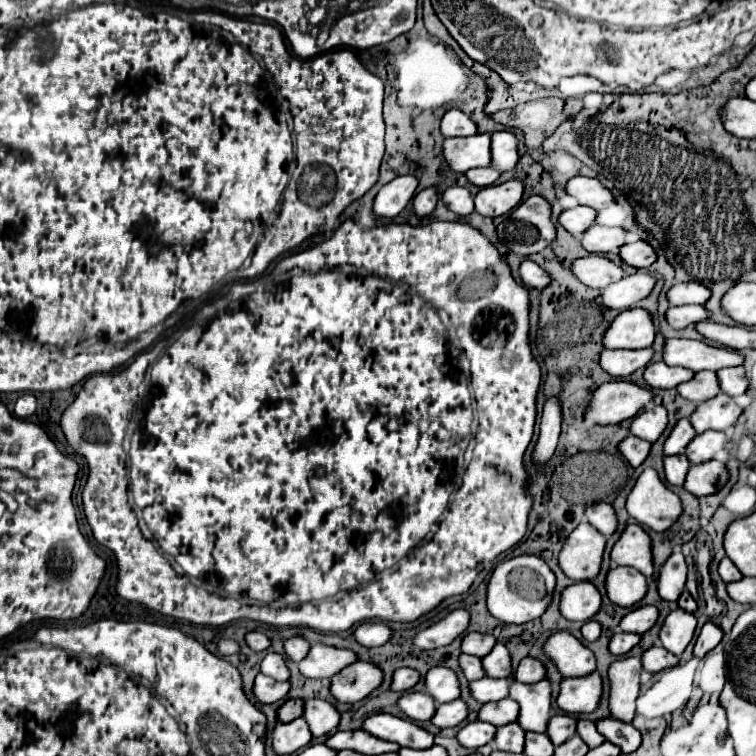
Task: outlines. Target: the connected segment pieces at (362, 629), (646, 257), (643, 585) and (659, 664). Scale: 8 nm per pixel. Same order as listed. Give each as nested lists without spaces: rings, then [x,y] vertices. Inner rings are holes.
[[[361,623],[355,627],[353,637],[357,643],[361,643],[365,647],[379,647],[389,641],[391,629],[385,627],[383,623]]]
[[[635,241],[635,243],[623,245],[619,249],[619,257],[621,257],[621,261],[625,261],[631,267],[647,269],[655,261],[655,251],[645,241]]]
[[[613,565],[605,577],[607,597],[621,607],[631,607],[643,599],[647,591],[647,579],[643,573],[631,567]]]
[[[649,647],[647,651],[643,651],[641,655],[641,663],[643,663],[643,669],[649,671],[649,673],[657,673],[657,671],[663,671],[663,669],[669,669],[669,667],[675,667],[679,663],[679,657],[669,653],[665,647]]]

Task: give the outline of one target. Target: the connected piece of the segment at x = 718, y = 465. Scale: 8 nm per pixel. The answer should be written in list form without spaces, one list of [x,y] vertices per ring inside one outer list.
[[[711,459],[699,465],[691,465],[683,487],[695,497],[701,497],[701,495],[715,493],[721,485],[725,485],[725,481],[727,481],[725,465],[717,459]]]

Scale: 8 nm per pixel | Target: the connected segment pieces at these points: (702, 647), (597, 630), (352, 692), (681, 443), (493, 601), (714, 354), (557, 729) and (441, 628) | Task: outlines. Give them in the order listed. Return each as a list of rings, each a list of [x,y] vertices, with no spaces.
[[[705,623],[699,637],[697,637],[697,641],[695,641],[693,655],[701,659],[705,653],[709,653],[713,647],[717,647],[721,639],[723,639],[723,631],[713,623]]]
[[[595,619],[587,621],[587,623],[581,627],[581,635],[583,635],[587,641],[599,639],[599,635],[601,635],[601,623],[595,621]]]
[[[357,661],[331,677],[329,691],[339,703],[355,703],[365,699],[379,683],[383,673],[367,661]]]
[[[679,419],[675,423],[673,431],[669,433],[665,445],[663,445],[665,455],[681,455],[681,453],[685,453],[685,447],[693,437],[695,437],[695,433],[693,433],[693,427],[691,427],[689,419]]]
[[[519,555],[499,563],[487,583],[487,609],[503,623],[527,623],[537,619],[549,605],[555,589],[555,575],[547,563],[535,555]]]
[[[665,339],[663,345],[663,363],[679,365],[691,371],[719,371],[723,367],[741,365],[743,357],[729,349],[711,347],[703,341],[693,339]]]
[[[553,715],[547,723],[547,735],[553,745],[561,745],[575,735],[575,717],[571,715]]]
[[[455,609],[447,613],[441,621],[419,631],[413,637],[413,645],[419,649],[435,649],[447,645],[455,637],[461,637],[467,631],[467,625],[469,625],[469,613],[465,609]]]

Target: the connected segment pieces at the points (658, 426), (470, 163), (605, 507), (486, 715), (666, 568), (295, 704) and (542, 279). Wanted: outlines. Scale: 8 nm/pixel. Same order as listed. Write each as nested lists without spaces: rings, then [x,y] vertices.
[[[655,405],[649,411],[643,411],[631,419],[629,433],[653,443],[667,427],[667,411],[663,405]]]
[[[471,135],[471,137],[453,137],[443,141],[443,157],[447,167],[453,173],[465,173],[473,167],[491,165],[489,153],[491,135]]]
[[[593,503],[585,509],[585,519],[597,529],[601,531],[605,537],[609,537],[615,527],[617,527],[617,517],[615,511],[609,503]]]
[[[505,697],[501,701],[483,703],[479,709],[479,721],[487,721],[491,725],[505,725],[505,723],[513,723],[517,713],[519,713],[519,705],[513,699]]]
[[[673,551],[669,559],[663,563],[659,577],[657,577],[657,591],[659,597],[665,601],[677,601],[687,577],[687,565],[681,551]]]
[[[287,699],[279,709],[277,709],[277,721],[289,723],[303,713],[303,701],[301,699]]]
[[[523,259],[521,265],[519,265],[519,277],[523,281],[525,287],[531,287],[531,289],[543,289],[549,281],[547,273],[533,261],[529,259]]]

